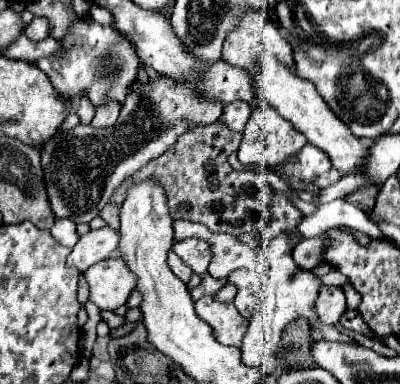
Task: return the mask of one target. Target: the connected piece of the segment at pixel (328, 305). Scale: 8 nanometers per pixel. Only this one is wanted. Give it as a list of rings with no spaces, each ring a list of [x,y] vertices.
[[[324,287],[316,301],[316,313],[326,325],[336,325],[342,313],[348,309],[342,287]]]

